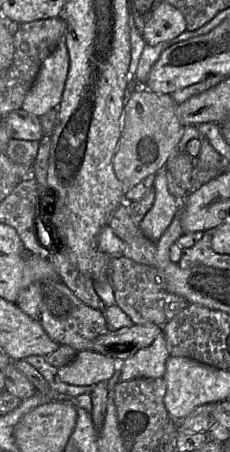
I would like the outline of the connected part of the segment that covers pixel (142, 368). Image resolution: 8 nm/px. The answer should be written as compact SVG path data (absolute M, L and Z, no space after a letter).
M161 333L150 346L140 349L135 355L124 361L118 361L122 362L119 381L161 378L165 374L166 362L169 357L165 335Z

